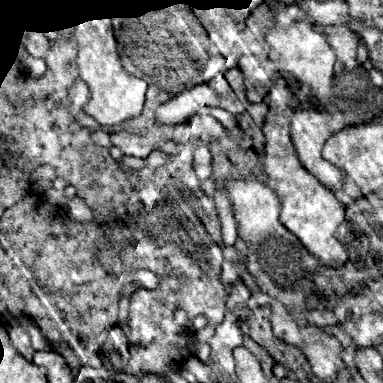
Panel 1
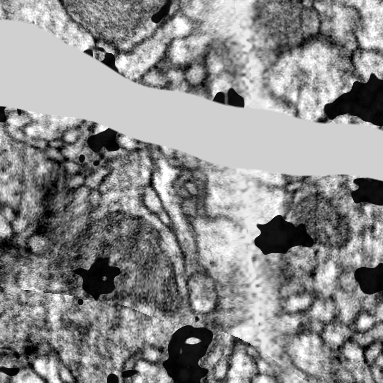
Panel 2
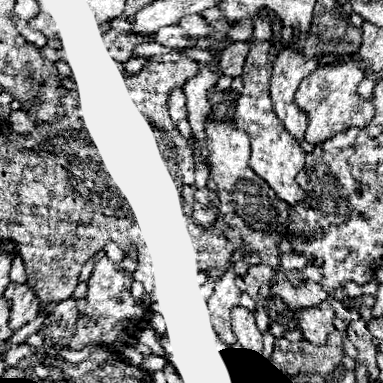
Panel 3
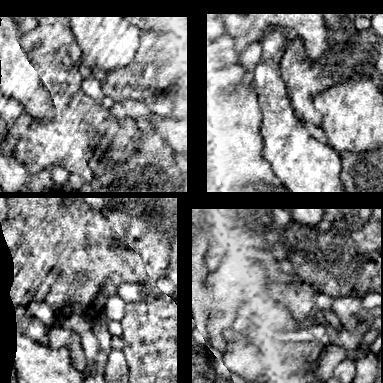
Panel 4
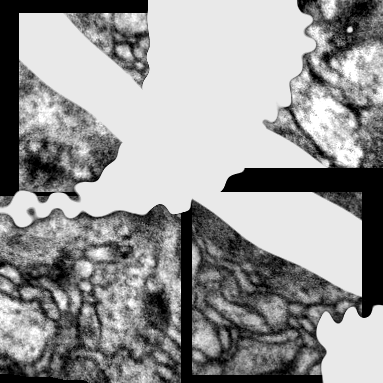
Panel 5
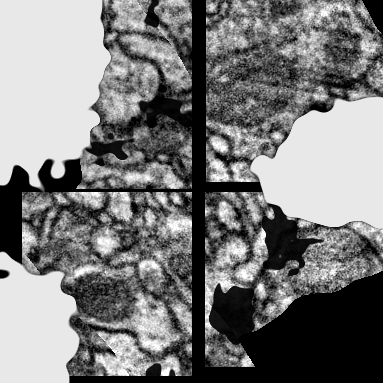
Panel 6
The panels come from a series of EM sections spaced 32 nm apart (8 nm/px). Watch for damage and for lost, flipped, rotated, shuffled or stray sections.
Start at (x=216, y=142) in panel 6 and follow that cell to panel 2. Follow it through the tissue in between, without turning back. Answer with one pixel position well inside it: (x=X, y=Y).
(x=151, y=199)

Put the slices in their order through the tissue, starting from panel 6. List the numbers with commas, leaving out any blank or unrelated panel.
6, 2, 3, 1, 5, 4

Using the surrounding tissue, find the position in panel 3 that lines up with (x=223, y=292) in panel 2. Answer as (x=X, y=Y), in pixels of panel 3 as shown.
(x=227, y=209)

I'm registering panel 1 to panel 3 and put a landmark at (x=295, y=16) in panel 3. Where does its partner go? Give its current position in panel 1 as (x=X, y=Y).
(x=312, y=77)

